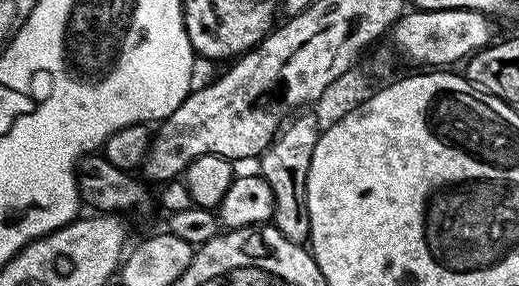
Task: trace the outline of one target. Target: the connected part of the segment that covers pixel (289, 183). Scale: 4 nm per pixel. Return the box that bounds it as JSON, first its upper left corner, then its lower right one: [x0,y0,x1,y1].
[260,113,320,244]

